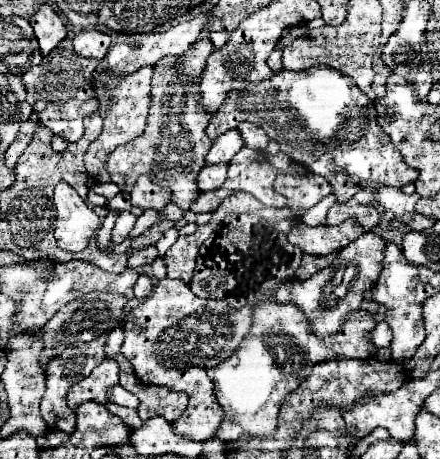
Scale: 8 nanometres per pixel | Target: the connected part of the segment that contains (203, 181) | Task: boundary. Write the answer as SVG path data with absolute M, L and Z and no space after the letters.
M226 163L204 165L202 171L200 171L200 175L198 175L198 187L200 187L200 191L210 191L210 189L222 187L222 183L226 181L226 171L228 171Z

